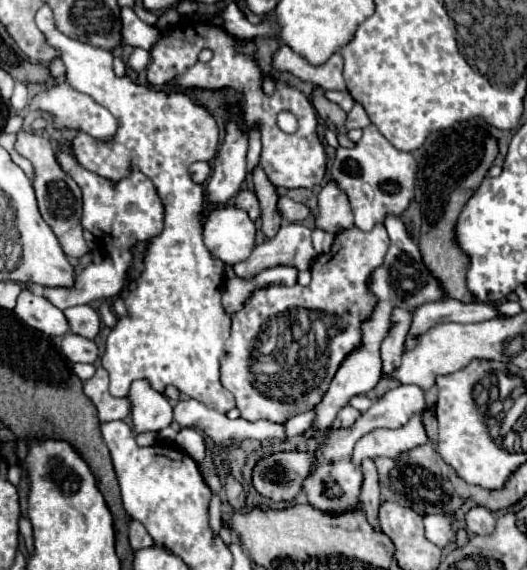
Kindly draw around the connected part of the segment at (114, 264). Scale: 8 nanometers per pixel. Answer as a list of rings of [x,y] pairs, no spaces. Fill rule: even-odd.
[[[61,153],[57,155],[59,165],[63,171],[67,171],[75,183],[83,191],[83,229],[91,231],[97,237],[97,243],[103,251],[103,261],[87,265],[81,271],[81,277],[75,277],[75,283],[71,287],[43,287],[45,299],[49,299],[55,307],[67,309],[75,305],[85,305],[95,299],[107,299],[121,293],[125,285],[125,273],[131,265],[131,247],[137,241],[145,241],[161,233],[163,229],[163,205],[157,197],[153,183],[137,169],[133,169],[125,179],[111,183],[109,179],[103,179],[87,169],[83,169],[73,155]]]

